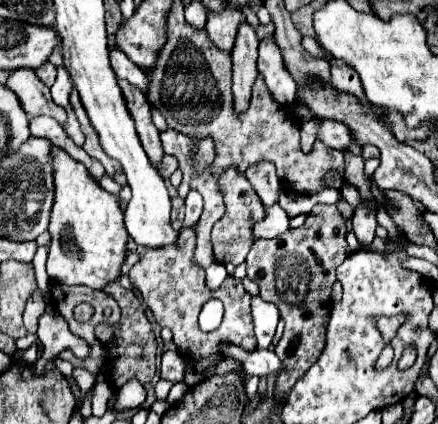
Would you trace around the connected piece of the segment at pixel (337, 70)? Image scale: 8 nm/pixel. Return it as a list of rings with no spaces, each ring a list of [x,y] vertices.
[[[333,62],[331,64],[331,84],[339,90],[339,92],[349,92],[355,94],[363,106],[369,104],[369,100],[365,98],[365,92],[361,88],[361,80],[357,76],[357,72],[353,68],[349,68],[343,62]]]

